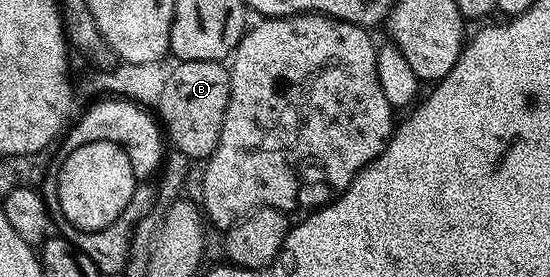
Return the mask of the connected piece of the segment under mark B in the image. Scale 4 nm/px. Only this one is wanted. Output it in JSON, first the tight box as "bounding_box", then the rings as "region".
{"bounding_box":[159,60,228,160],"region":[[[207,60],[178,61],[172,67],[159,103],[159,122],[168,141],[169,138],[173,141],[172,149],[183,152],[191,160],[208,159],[219,144],[219,132],[223,128],[223,116],[228,103],[228,65]]]}

